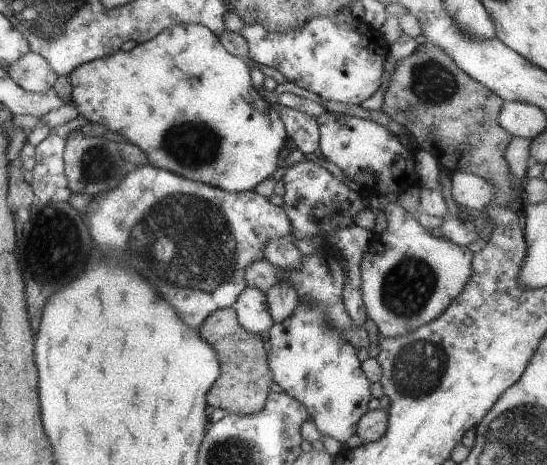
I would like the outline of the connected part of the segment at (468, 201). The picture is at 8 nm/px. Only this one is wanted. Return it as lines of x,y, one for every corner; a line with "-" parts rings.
454,171
450,178
451,197
457,205
461,205
467,210
482,211
494,195
492,185
476,175

